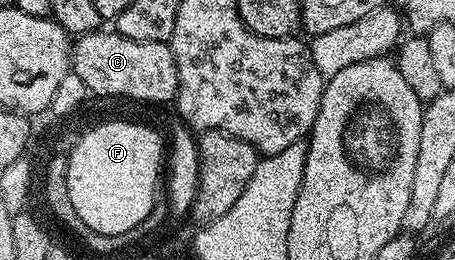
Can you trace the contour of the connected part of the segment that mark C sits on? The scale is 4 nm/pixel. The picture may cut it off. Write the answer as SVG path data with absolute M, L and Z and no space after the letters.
M102 28L94 34L78 34L71 46L72 73L83 80L90 95L134 98L137 102L169 102L177 96L177 65L168 42L144 42Z

